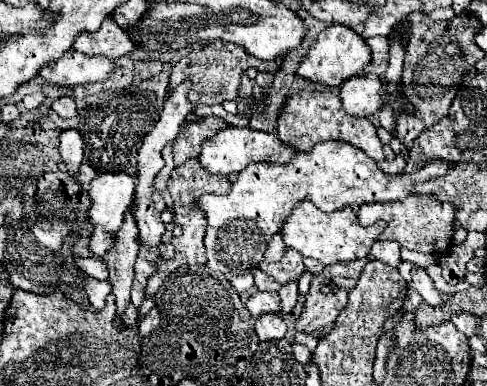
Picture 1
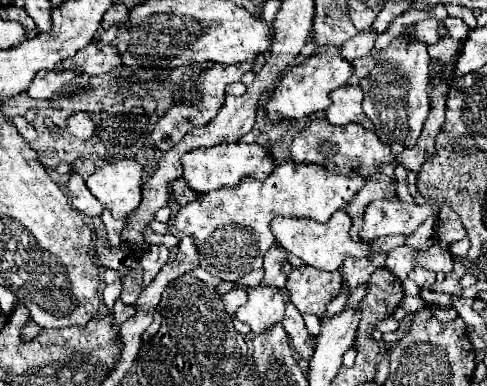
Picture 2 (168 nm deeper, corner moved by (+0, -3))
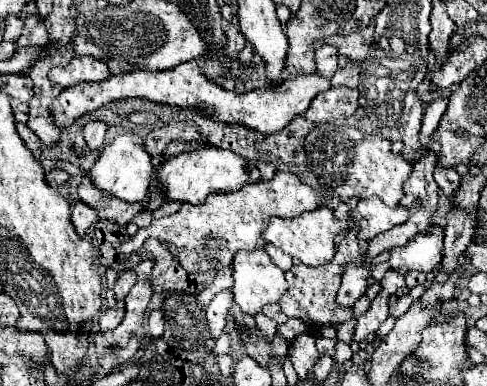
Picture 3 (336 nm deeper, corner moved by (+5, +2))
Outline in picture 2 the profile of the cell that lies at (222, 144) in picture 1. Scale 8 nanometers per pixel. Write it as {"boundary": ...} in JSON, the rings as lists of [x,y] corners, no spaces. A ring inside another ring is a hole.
{"boundary":[[[236,142],[236,144],[220,144],[212,148],[196,148],[192,152],[186,152],[182,156],[182,168],[184,168],[184,180],[188,186],[200,194],[212,192],[216,188],[232,188],[240,182],[244,176],[252,176],[258,180],[266,180],[266,176],[276,168],[276,158],[260,144],[246,144],[246,142]]]}

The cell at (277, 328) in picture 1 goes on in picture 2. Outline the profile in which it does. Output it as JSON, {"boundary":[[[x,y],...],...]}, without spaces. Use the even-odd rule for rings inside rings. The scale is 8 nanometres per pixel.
{"boundary":[[[256,286],[248,288],[248,302],[236,312],[238,320],[248,324],[254,334],[262,334],[274,324],[282,322],[284,298],[278,288]]]}

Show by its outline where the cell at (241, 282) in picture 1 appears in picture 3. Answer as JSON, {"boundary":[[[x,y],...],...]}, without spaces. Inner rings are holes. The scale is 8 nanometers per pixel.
{"boundary":[[[225,289],[225,291],[217,293],[205,309],[205,319],[207,319],[207,325],[209,325],[209,331],[211,331],[213,339],[219,339],[219,335],[223,333],[225,315],[229,311],[231,301],[233,301],[233,293],[229,289]]]}

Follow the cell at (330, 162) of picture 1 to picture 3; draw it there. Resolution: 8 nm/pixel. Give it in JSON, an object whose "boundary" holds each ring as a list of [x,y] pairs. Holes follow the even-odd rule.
{"boundary":[[[275,173],[271,181],[249,183],[239,191],[233,193],[217,193],[211,195],[203,205],[189,205],[183,203],[181,209],[163,219],[153,219],[147,229],[139,229],[129,241],[119,247],[119,253],[135,253],[147,239],[157,239],[169,243],[177,249],[177,261],[187,273],[197,271],[211,271],[211,269],[227,269],[231,265],[231,255],[239,249],[255,251],[265,247],[263,231],[271,217],[287,217],[295,219],[301,217],[305,211],[317,209],[321,205],[321,193],[303,185],[299,179],[285,177],[291,173]]]}

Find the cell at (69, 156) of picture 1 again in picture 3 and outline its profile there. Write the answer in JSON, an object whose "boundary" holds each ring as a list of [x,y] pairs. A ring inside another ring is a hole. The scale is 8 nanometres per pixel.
{"boundary":[[[77,201],[77,203],[73,205],[73,209],[71,209],[71,221],[73,221],[73,227],[75,227],[77,235],[79,235],[79,237],[85,237],[87,231],[89,231],[99,219],[97,219],[97,215],[95,215],[95,209],[91,209],[91,207],[87,207],[85,203]]]}

